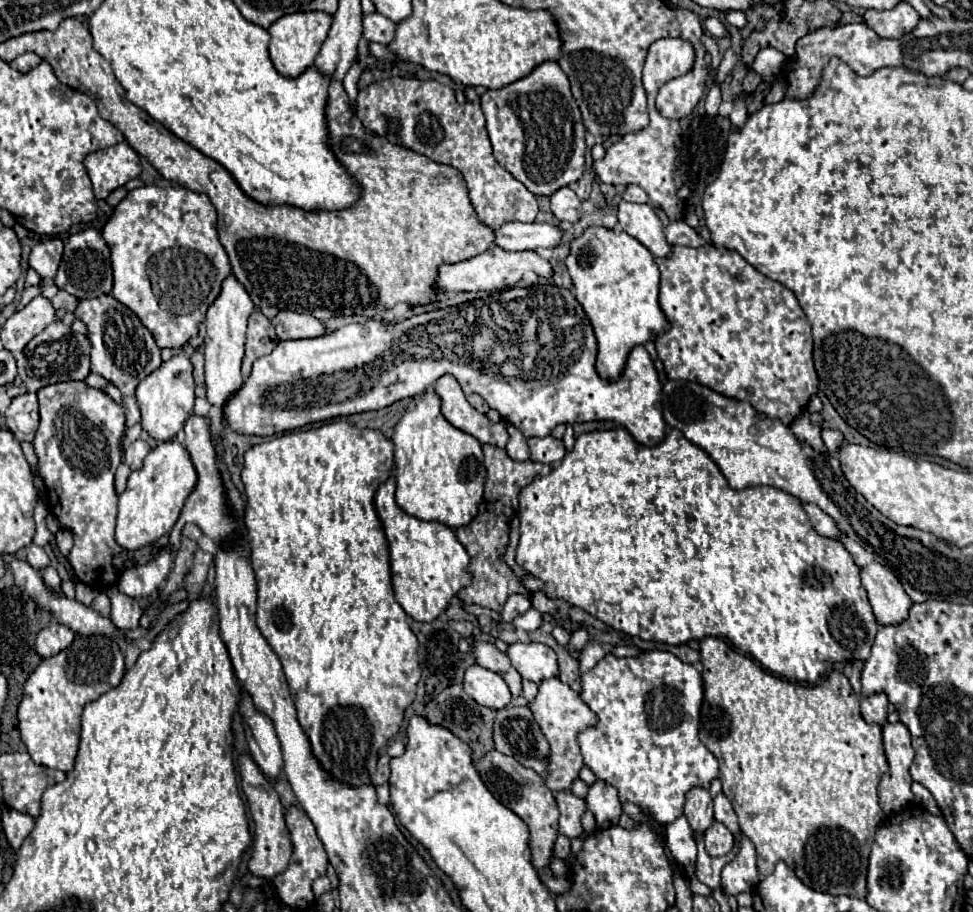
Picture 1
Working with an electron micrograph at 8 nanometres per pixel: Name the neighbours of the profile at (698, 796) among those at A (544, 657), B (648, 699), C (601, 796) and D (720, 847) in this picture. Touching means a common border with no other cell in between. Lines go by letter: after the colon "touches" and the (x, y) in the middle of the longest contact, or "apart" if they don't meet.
A: apart
B: touches (687, 792)
C: apart
D: touches (708, 827)

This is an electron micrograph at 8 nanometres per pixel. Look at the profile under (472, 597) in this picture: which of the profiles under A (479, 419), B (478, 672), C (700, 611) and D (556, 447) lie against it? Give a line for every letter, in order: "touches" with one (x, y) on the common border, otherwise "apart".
A: touches (493, 445)
B: apart
C: touches (527, 484)
D: touches (540, 462)

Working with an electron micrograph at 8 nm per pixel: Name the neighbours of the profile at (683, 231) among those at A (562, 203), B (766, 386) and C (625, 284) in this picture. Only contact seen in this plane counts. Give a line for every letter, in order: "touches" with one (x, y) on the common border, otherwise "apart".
A: apart
B: touches (690, 246)
C: apart

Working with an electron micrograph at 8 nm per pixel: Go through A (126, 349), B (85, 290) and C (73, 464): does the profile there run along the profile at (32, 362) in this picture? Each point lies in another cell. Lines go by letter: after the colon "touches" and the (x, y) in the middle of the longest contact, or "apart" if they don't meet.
A: touches (90, 352)
B: apart
C: touches (59, 381)

